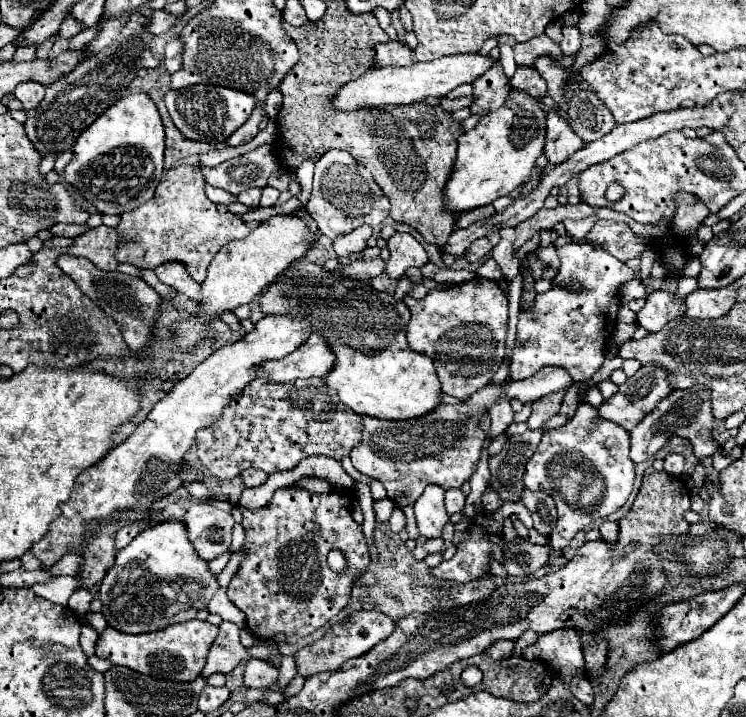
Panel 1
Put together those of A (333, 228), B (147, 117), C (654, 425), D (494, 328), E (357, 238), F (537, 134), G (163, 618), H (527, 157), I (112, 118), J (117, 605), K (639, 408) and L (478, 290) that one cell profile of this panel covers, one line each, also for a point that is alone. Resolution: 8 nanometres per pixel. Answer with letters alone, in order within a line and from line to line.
A
B I
C
D L
E
F H
G J
K

